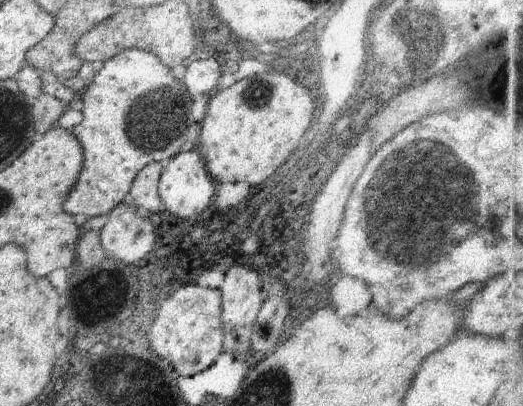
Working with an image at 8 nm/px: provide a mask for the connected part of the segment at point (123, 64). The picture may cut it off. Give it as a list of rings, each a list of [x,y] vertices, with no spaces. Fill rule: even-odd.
[[[128,49],[122,51],[120,54],[113,56],[110,60],[107,60],[103,64],[103,68],[99,70],[94,76],[94,79],[89,84],[89,86],[85,87],[85,94],[83,94],[83,99],[81,100],[81,104],[78,107],[83,114],[83,120],[80,124],[73,127],[71,129],[72,135],[77,138],[77,140],[81,143],[84,154],[84,161],[81,167],[81,172],[79,173],[77,182],[73,187],[73,190],[69,193],[67,200],[63,203],[63,210],[74,217],[81,215],[82,217],[87,218],[95,218],[101,215],[107,215],[110,213],[116,206],[122,203],[123,198],[130,193],[131,186],[137,173],[148,164],[151,163],[166,163],[170,158],[177,156],[181,152],[181,146],[185,144],[185,140],[187,140],[188,134],[187,128],[189,126],[194,126],[191,120],[191,124],[189,124],[191,106],[191,100],[195,100],[195,98],[191,98],[189,96],[189,90],[185,90],[185,84],[181,82],[177,82],[175,77],[172,76],[171,71],[168,67],[165,67],[152,53],[143,51],[142,49]]]

